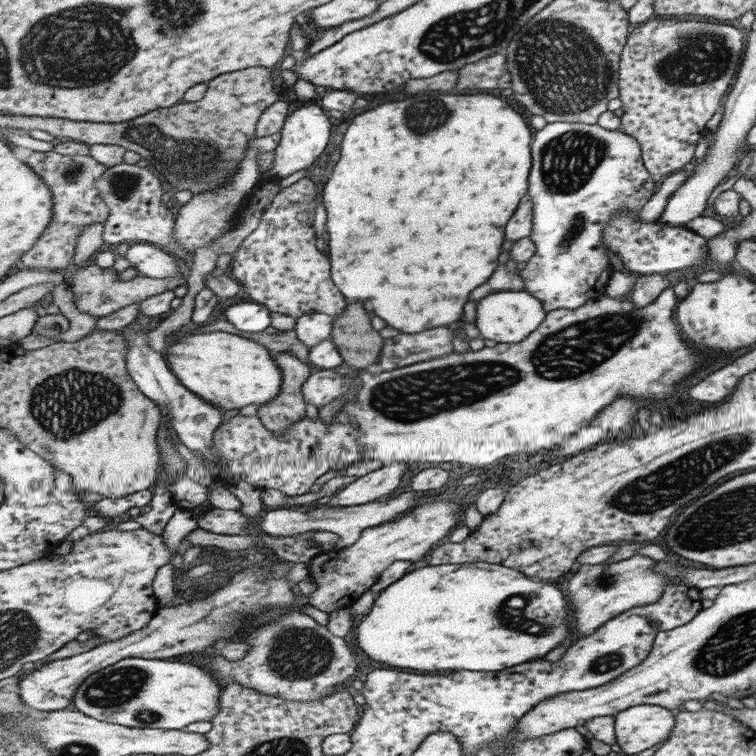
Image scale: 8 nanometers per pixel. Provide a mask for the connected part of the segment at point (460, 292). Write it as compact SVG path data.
M441 92L415 94L409 98L385 102L379 108L357 116L349 126L345 140L341 144L343 156L337 162L337 166L334 166L335 170L329 182L325 184L325 192L322 192L323 202L329 212L327 232L331 236L329 254L331 254L335 284L343 290L347 298L373 300L375 304L373 310L383 320L387 320L389 326L399 328L401 332L407 332L407 334L457 322L463 316L463 310L465 310L465 304L469 302L471 292L481 284L485 284L493 276L495 268L499 266L501 246L505 242L505 226L509 218L513 218L525 194L529 192L529 172L533 166L531 142L533 142L533 134L525 118L513 106L509 106L509 102L493 94L471 94L471 96L453 96L453 94L441 94Z

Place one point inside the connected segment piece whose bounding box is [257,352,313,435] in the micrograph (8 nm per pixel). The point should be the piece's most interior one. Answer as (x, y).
(278, 414)

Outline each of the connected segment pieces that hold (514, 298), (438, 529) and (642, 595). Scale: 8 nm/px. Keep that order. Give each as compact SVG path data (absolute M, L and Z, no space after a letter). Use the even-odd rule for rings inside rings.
M525 290L501 291L490 294L479 302L477 326L483 339L487 338L497 343L513 344L523 342L531 333L539 329L548 314L544 302L530 292Z
M450 500L417 505L397 521L365 529L361 533L359 540L351 546L342 549L336 547L326 553L319 553L313 560L308 562L310 577L315 580L315 585L317 585L315 594L308 596L309 605L327 613L329 616L341 608L351 607L359 596L371 590L377 584L386 568L393 564L400 564L401 561L409 561L411 564L419 562L419 560L425 558L425 554L429 554L433 550L433 546L441 544L445 535L450 536L452 530L459 524L457 522L459 510L461 510L461 506Z
M634 555L613 564L578 565L569 580L569 603L575 618L574 634L579 640L590 637L599 627L618 617L625 610L647 606L659 600L667 586L683 586L677 577L657 575L652 566L657 561L643 555Z

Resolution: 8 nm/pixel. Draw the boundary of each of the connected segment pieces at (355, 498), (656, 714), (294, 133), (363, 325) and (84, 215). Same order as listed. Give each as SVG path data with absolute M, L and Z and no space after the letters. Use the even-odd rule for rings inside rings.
M394 462L383 466L342 487L333 498L328 498L327 504L329 506L357 506L392 494L399 488L403 474L413 466L405 462Z
M652 704L631 706L615 716L617 743L621 754L636 755L669 737L674 712Z
M314 104L307 106L301 105L287 118L287 123L281 133L281 141L279 146L273 151L275 154L275 166L271 171L262 175L263 180L281 180L287 178L295 172L305 170L325 152L325 148L329 146L329 140L333 138L333 128L335 122L329 120L329 116L323 112L324 108Z
M363 302L351 304L333 321L332 341L337 345L345 364L364 370L378 364L383 338L373 326Z
M33 151L25 163L37 172L54 194L54 218L31 251L20 258L25 268L57 270L69 266L73 260L82 230L95 223L104 223L111 214L110 206L103 202L98 181L109 167L96 162L91 155L65 155L54 151Z

